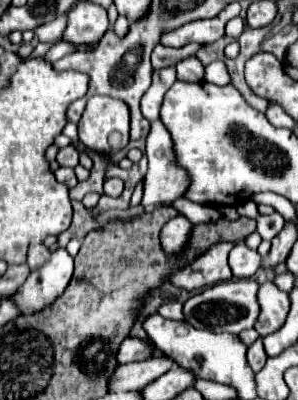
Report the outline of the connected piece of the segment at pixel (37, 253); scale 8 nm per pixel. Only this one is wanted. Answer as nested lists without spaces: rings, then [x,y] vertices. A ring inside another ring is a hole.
[[[37,243],[37,245],[31,245],[29,247],[29,257],[27,257],[27,265],[31,269],[39,269],[41,265],[45,265],[49,261],[49,255],[51,251],[43,245],[43,243]]]

